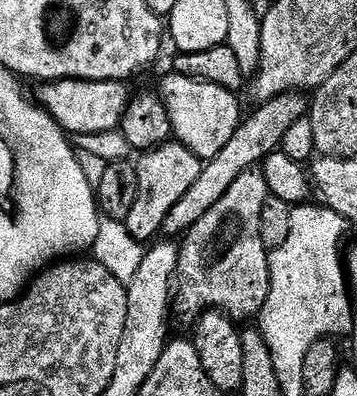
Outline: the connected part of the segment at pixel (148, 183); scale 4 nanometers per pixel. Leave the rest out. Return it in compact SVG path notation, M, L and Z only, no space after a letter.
M176 141L162 143L160 147L144 152L140 156L141 160L136 160L137 176L139 177L139 194L135 196L135 205L131 213L127 213L124 225L143 244L156 240L162 234L167 213L199 181L203 161L187 145Z

